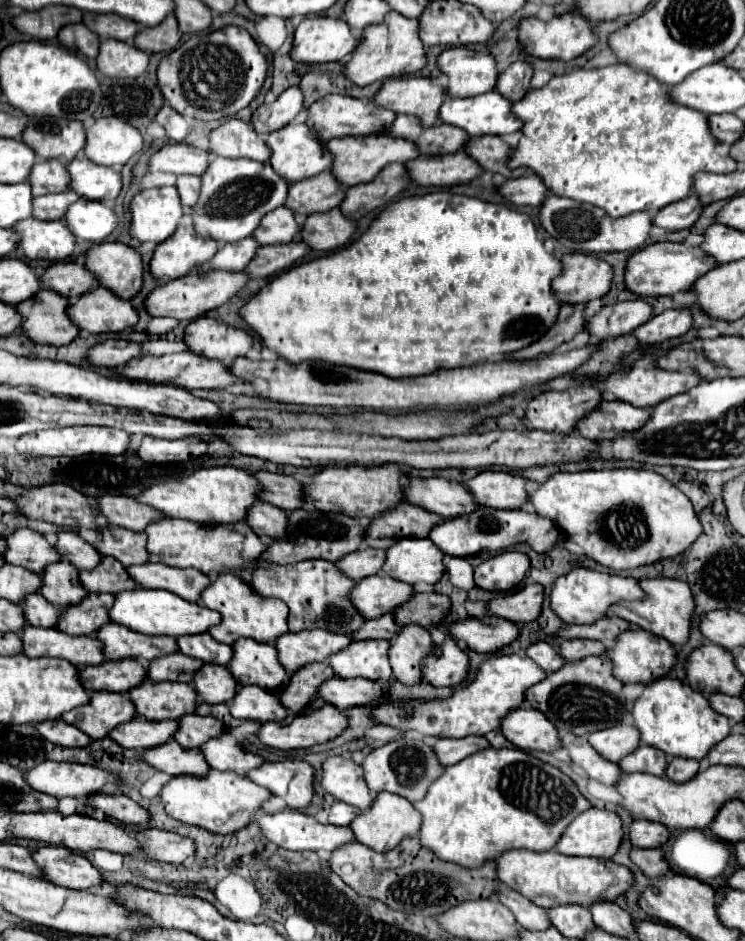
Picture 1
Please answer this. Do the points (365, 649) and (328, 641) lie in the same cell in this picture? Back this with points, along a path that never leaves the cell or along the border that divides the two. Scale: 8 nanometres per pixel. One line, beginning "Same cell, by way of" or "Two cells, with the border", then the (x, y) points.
Two cells, with the border (326, 661), (330, 654), (335, 654), (340, 650), (344, 650), (344, 648), (347, 648), (353, 641)

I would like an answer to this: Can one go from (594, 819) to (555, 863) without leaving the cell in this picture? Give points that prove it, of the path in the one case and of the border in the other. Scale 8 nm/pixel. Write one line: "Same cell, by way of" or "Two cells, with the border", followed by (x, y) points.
Two cells, with the border (554, 849), (556, 852), (559, 852), (560, 854), (565, 854), (571, 857), (590, 857), (595, 859), (606, 860), (610, 859)

